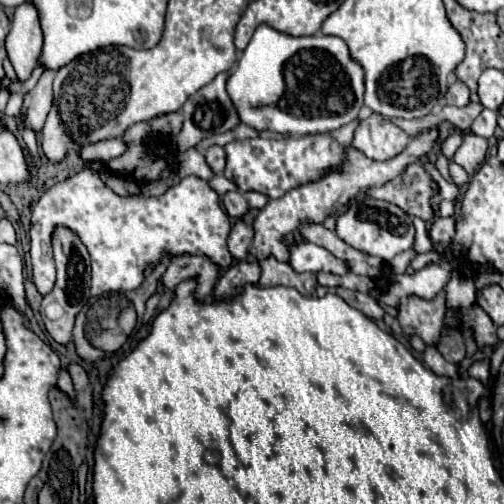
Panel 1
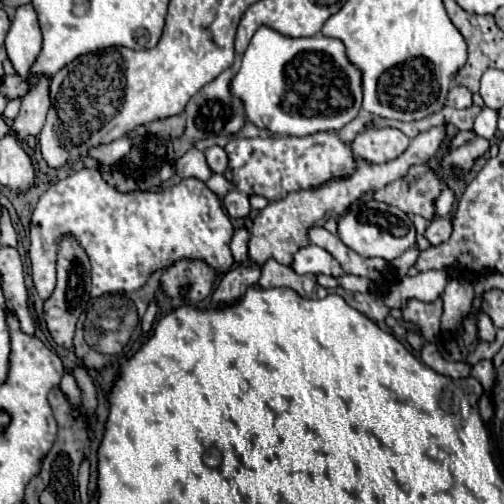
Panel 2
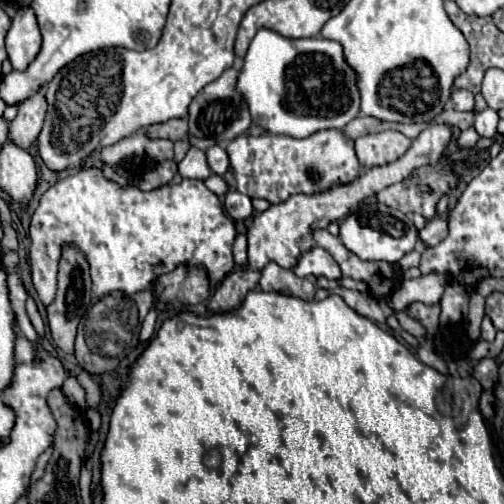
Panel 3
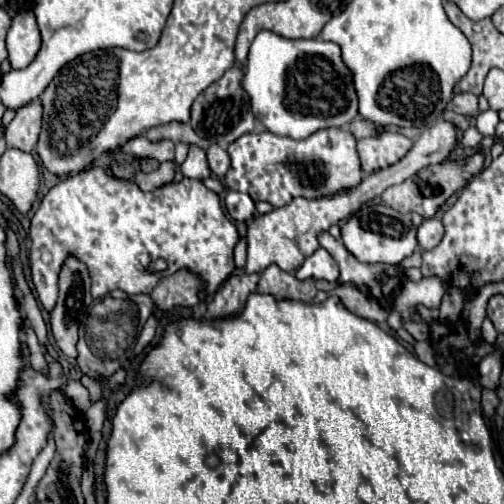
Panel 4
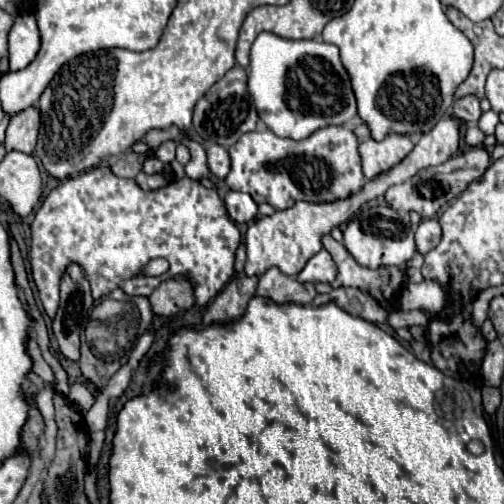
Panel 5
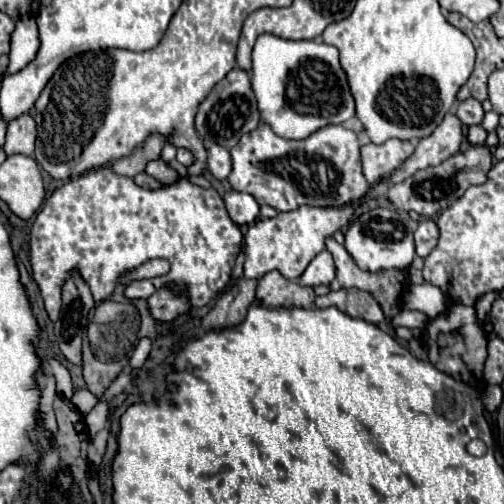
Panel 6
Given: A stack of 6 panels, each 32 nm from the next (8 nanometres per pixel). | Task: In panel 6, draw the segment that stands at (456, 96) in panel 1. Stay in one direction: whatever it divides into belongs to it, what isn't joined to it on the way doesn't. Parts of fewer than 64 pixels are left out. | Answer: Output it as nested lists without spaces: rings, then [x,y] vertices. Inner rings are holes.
[[[466,98],[464,102],[458,102],[456,116],[462,120],[462,124],[472,126],[472,124],[480,124],[482,122],[484,110],[482,110],[482,106],[480,106],[480,102],[476,98]]]

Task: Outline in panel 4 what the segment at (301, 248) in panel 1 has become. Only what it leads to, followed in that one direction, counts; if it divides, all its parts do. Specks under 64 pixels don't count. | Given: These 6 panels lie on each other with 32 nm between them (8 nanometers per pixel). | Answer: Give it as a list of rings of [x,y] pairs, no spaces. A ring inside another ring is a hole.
[[[318,248],[314,254],[304,258],[300,268],[296,270],[296,276],[300,276],[300,280],[324,278],[328,282],[336,282],[340,272],[338,272],[338,264],[334,262],[334,258],[324,248]]]

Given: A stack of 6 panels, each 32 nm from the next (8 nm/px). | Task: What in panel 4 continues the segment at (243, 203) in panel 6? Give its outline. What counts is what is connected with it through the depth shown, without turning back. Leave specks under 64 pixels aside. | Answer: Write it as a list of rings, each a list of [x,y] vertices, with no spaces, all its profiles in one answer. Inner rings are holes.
[[[228,190],[224,204],[226,204],[226,210],[228,210],[230,218],[236,220],[236,222],[246,222],[246,220],[250,220],[250,218],[254,216],[254,212],[256,212],[252,198],[250,198],[248,194],[242,194],[242,192]]]

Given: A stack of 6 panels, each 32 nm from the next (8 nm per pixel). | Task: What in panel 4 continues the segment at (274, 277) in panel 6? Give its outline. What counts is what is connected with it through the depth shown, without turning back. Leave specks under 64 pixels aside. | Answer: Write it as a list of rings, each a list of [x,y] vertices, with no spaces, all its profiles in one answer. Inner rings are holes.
[[[270,264],[258,282],[258,292],[272,294],[276,298],[294,298],[302,302],[312,302],[316,296],[316,288],[312,282],[298,280],[294,274],[280,270],[276,264]]]

